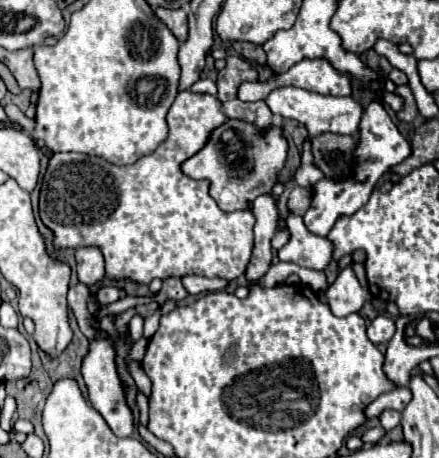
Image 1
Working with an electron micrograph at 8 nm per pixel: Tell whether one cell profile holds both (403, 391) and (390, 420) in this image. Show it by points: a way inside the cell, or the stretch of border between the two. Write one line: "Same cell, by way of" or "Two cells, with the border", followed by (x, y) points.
Two cells, with the border (376, 421), (377, 417), (384, 410), (387, 409), (397, 410), (399, 413), (401, 413)

